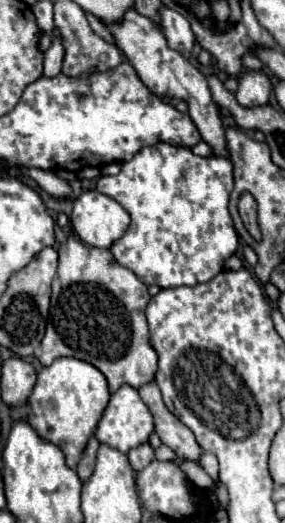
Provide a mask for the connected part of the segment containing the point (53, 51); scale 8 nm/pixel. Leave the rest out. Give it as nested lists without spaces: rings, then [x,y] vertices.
[[[54,35],[50,49],[44,53],[44,77],[56,77],[60,73],[64,59],[64,47],[60,43],[60,37]]]

